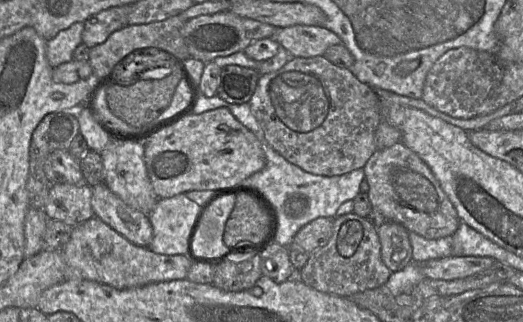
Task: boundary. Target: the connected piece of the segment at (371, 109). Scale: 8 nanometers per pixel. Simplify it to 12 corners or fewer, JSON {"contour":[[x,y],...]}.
{"contour":[[323,55],[261,74],[248,103],[306,172],[377,150],[381,99]]}

